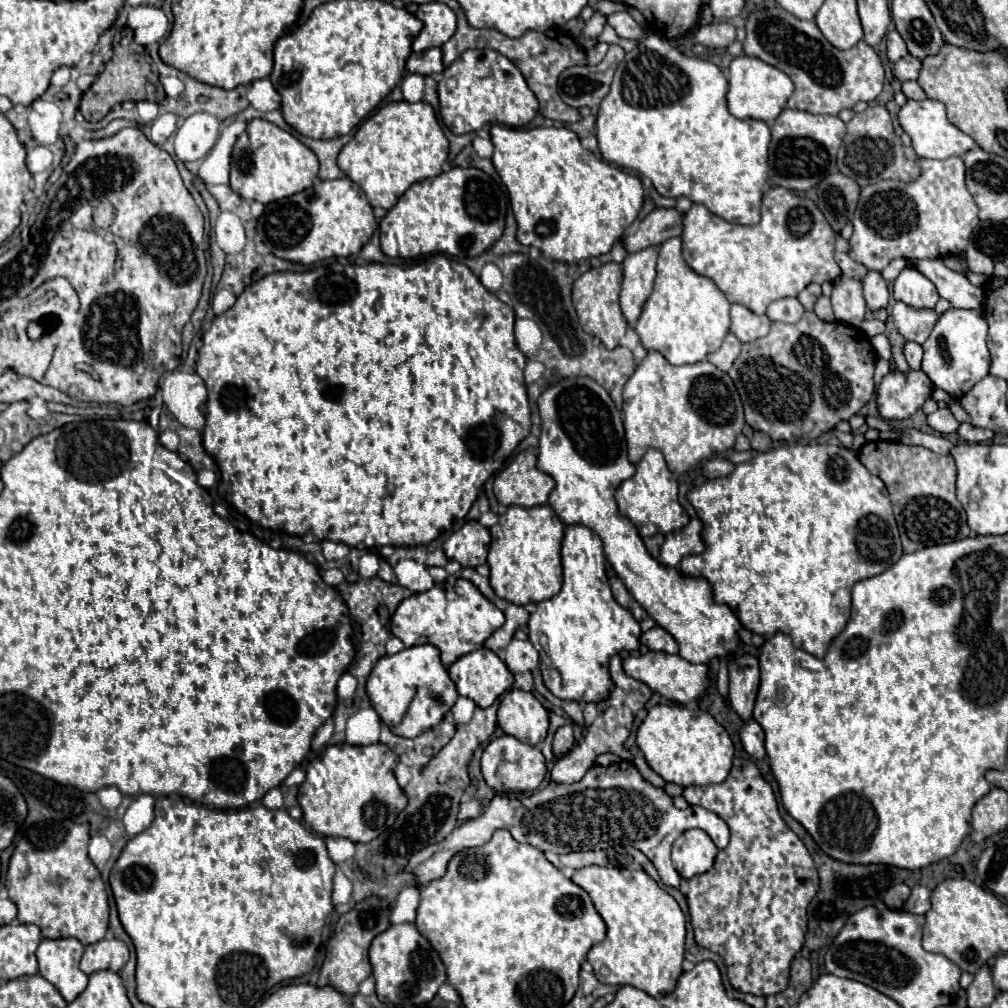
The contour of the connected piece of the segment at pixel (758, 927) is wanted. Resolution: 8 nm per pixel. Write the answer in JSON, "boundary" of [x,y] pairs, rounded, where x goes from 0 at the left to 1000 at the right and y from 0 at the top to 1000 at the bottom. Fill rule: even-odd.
{"boundary":[[[728,752],[722,772],[704,780],[683,780],[677,786],[687,800],[696,800],[712,808],[724,821],[724,837],[714,843],[706,863],[683,873],[683,901],[690,935],[716,948],[722,960],[724,976],[742,986],[772,986],[782,978],[784,954],[796,940],[800,927],[800,903],[812,883],[812,865],[796,833],[780,819],[764,778],[756,772],[750,758],[740,752]]]}

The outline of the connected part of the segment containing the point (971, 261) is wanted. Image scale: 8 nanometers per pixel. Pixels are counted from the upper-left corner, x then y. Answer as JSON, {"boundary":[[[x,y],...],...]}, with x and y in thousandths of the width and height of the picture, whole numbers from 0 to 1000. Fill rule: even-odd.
{"boundary":[[[962,240],[962,244],[958,246],[958,258],[960,258],[960,268],[984,274],[984,266],[986,266],[984,256],[976,252],[966,240]]]}

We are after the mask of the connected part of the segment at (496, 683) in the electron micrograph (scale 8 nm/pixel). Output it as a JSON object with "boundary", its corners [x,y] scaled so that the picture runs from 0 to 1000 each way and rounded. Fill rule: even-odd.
{"boundary":[[[484,643],[456,651],[444,667],[454,688],[470,694],[476,702],[488,700],[490,694],[510,677],[510,671],[502,659]]]}

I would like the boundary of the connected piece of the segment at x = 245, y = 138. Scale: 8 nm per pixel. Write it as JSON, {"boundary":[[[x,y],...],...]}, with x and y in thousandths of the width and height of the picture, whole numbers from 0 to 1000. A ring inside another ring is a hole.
{"boundary":[[[248,119],[242,133],[232,143],[228,187],[232,187],[232,190],[236,190],[236,194],[240,194],[242,198],[266,202],[308,187],[313,175],[315,157],[312,155],[312,151],[308,151],[308,147],[304,147],[288,131],[278,129],[266,119]]]}

